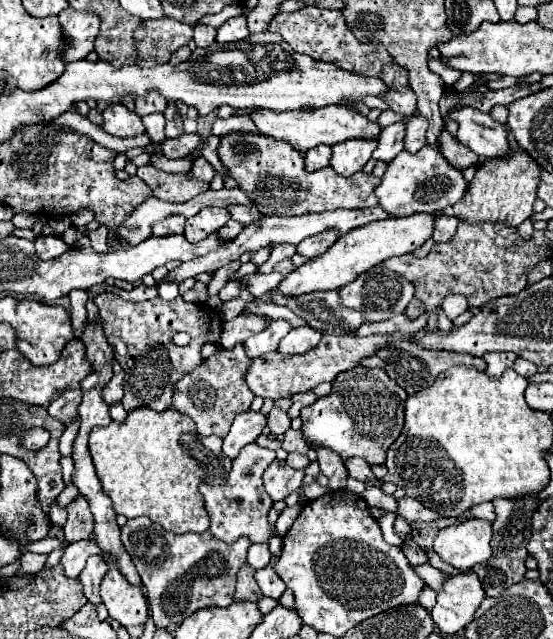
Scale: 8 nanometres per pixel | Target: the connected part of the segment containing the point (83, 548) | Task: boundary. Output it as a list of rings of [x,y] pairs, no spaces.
[[[78,540],[78,542],[70,544],[70,546],[64,550],[64,556],[62,556],[64,574],[66,574],[68,578],[78,578],[80,572],[84,570],[84,564],[86,564],[88,556],[92,556],[92,554],[102,554],[104,560],[110,562],[108,556],[106,556],[94,542],[90,542],[90,540]]]

